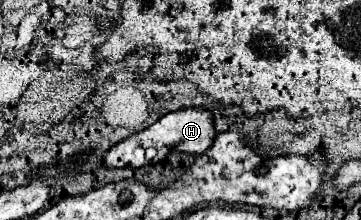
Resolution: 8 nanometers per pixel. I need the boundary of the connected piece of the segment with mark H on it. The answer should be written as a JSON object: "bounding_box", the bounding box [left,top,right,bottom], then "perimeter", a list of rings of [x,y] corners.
{"bounding_box":[104,106,216,168],"perimeter":[[[200,106],[184,108],[184,110],[176,110],[162,116],[158,122],[154,122],[146,130],[140,130],[130,138],[122,140],[120,144],[116,144],[114,148],[110,148],[104,164],[108,168],[140,168],[140,166],[156,164],[164,160],[172,150],[186,152],[186,154],[204,154],[212,146],[214,138],[216,138],[216,130],[214,130],[212,112]]]}

